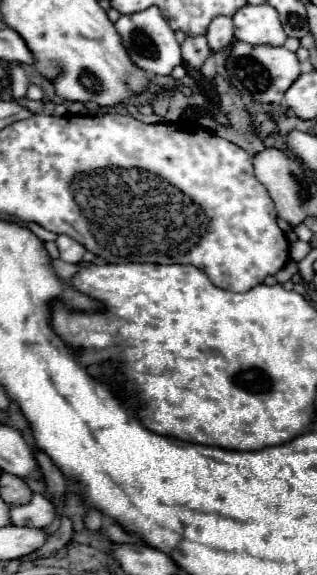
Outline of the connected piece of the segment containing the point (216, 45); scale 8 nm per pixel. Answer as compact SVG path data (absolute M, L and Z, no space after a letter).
M216 17L206 33L208 45L214 53L220 53L224 49L228 49L234 43L234 25L232 25L232 17Z

